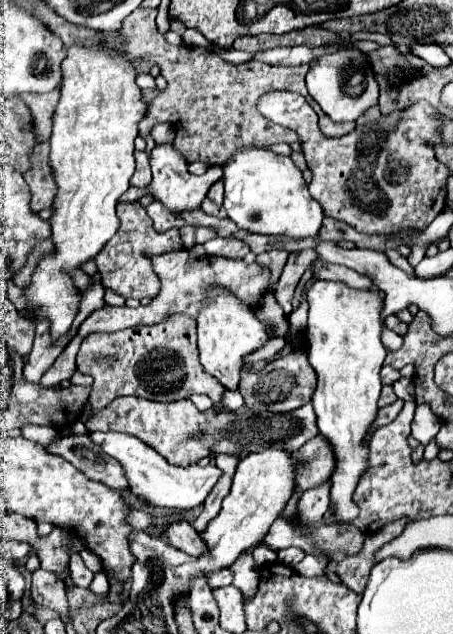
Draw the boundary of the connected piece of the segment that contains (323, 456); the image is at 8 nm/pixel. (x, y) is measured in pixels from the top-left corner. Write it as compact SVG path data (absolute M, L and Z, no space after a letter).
M321 434L315 436L305 446L301 446L295 452L295 458L299 458L299 462L301 462L297 466L297 484L295 484L293 496L289 498L289 502L283 510L283 516L295 514L301 490L307 490L311 486L319 486L319 482L325 482L333 474L333 468L335 468L333 448L331 448L329 440L323 438Z

